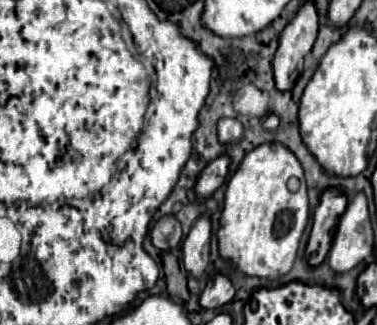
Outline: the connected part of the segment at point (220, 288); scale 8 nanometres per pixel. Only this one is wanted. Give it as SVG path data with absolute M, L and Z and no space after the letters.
M217 274L217 276L209 278L207 288L203 290L199 302L201 302L201 308L221 308L221 306L233 302L233 298L235 298L233 284L225 276Z

